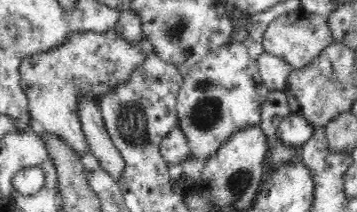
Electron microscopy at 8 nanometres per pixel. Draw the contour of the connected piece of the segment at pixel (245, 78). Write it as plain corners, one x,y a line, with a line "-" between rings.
231,42
190,68
183,76
177,97
178,125
189,143
192,156
207,160
234,133
248,126
260,126
262,107
270,90
263,82
257,60
250,58
248,49
239,42

